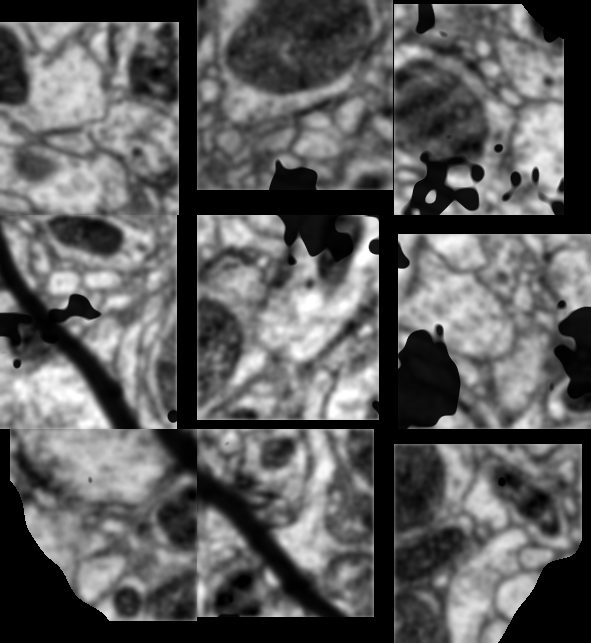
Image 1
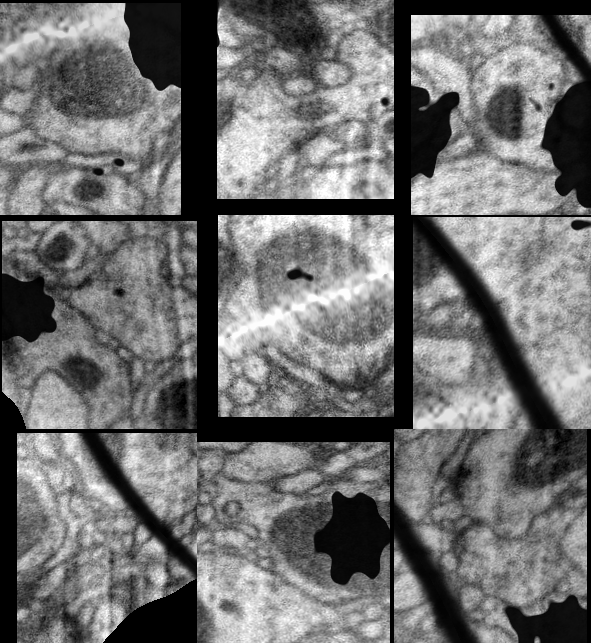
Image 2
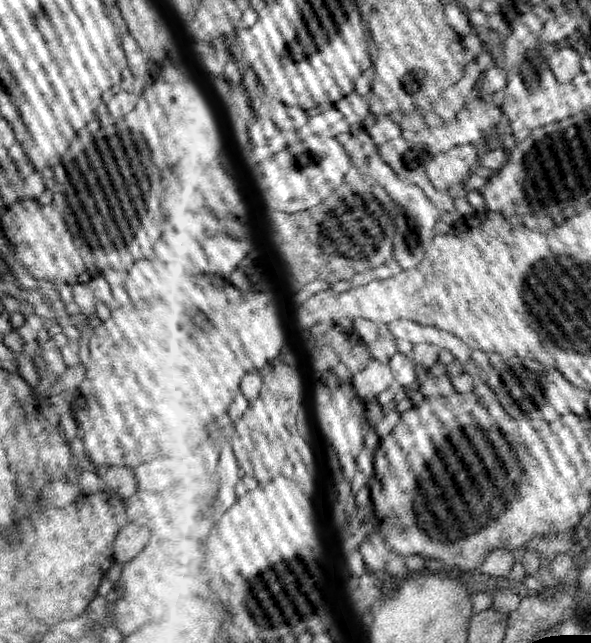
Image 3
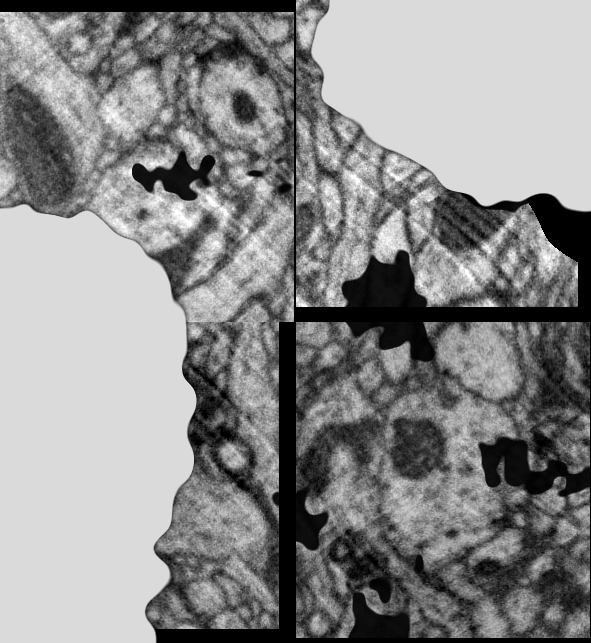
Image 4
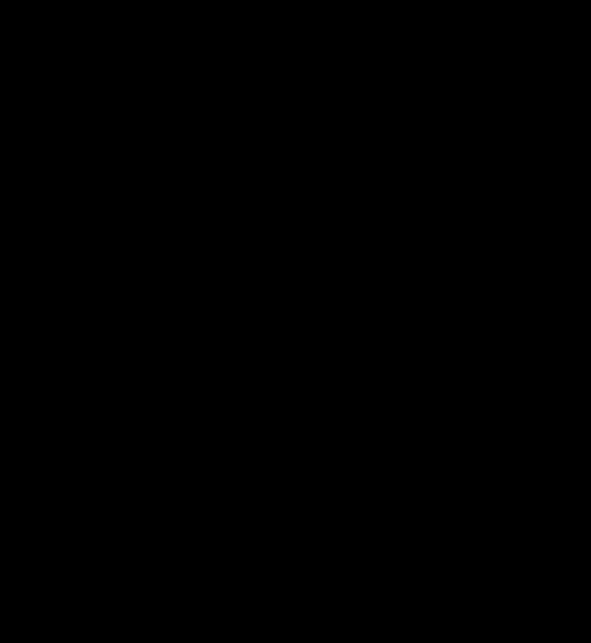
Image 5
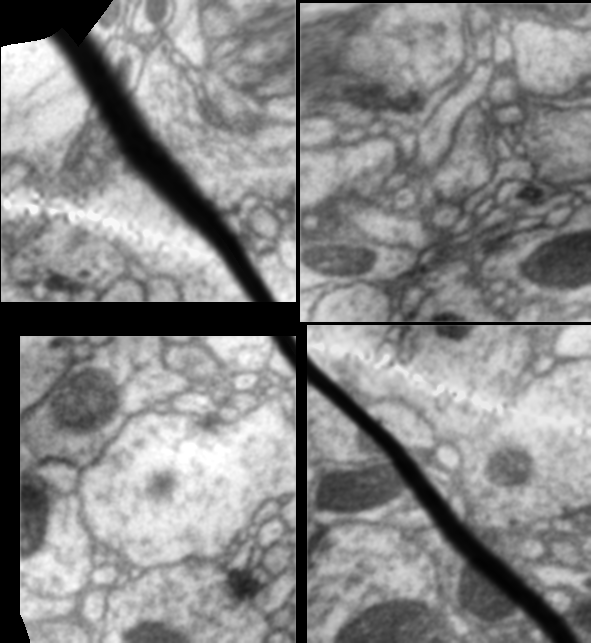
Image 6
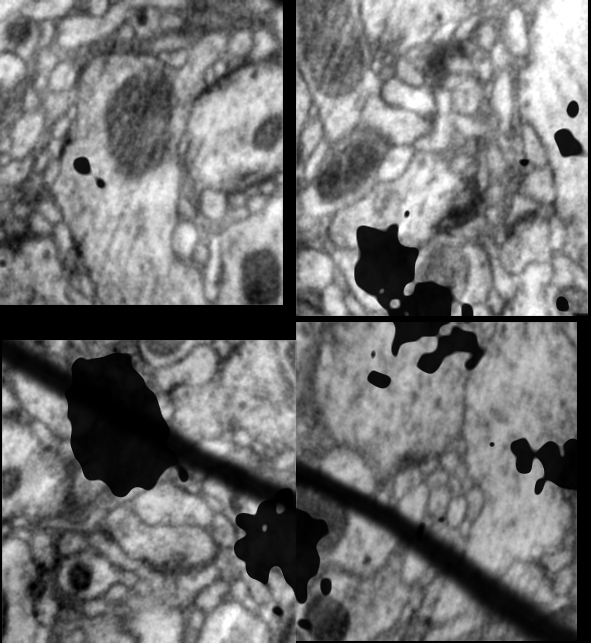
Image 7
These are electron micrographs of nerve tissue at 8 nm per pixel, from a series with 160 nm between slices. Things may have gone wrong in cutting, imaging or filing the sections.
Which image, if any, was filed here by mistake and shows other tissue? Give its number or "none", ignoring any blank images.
4

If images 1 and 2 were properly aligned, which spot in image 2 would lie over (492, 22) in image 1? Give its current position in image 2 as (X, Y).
(21, 630)

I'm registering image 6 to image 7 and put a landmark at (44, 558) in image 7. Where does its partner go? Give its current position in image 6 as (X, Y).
(499, 245)

